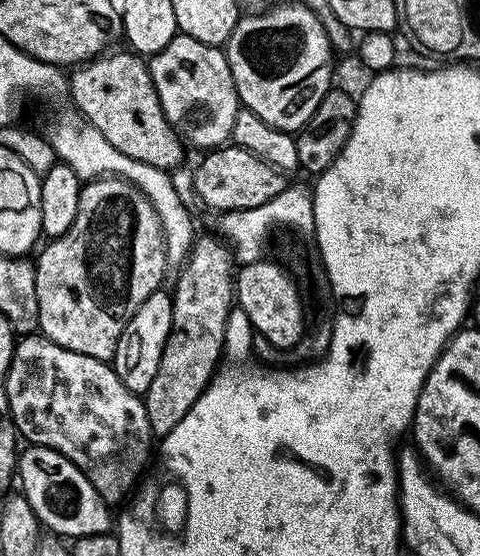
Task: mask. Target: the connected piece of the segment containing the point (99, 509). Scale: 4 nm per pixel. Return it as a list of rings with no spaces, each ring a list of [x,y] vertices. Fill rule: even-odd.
[[[28,445],[20,451],[16,463],[23,497],[30,502],[40,523],[50,532],[69,540],[104,534],[113,524],[111,508],[96,490],[86,473],[77,468],[64,454],[48,446]],[[111,524],[111,527],[109,527]]]

